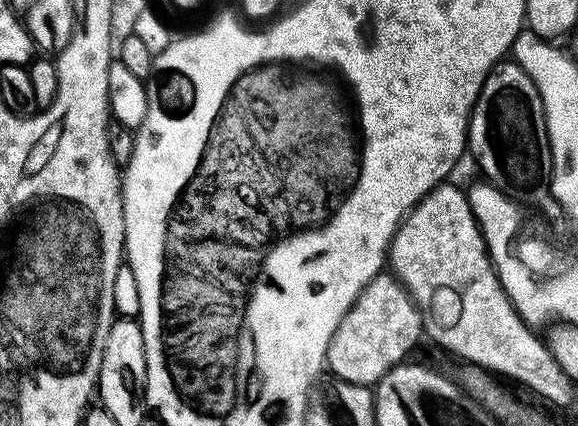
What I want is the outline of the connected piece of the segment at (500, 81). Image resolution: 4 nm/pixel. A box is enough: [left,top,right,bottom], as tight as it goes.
[467,62,552,204]

